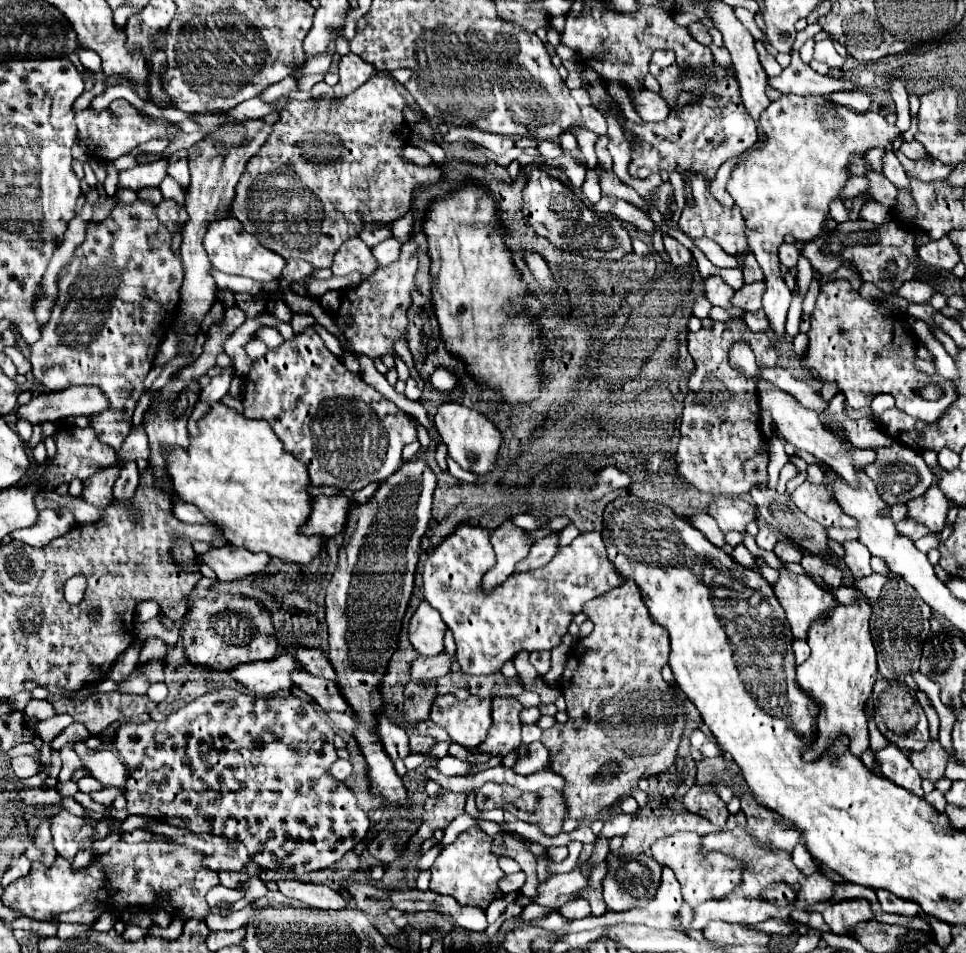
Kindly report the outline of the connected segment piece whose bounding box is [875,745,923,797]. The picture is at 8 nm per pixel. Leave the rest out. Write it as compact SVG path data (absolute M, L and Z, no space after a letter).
M889 745L883 751L877 751L875 757L881 761L881 775L887 777L889 781L893 781L899 787L909 789L911 793L923 797L923 789L921 789L921 777L919 773L913 769L911 761L907 761L907 755L897 749L895 745Z

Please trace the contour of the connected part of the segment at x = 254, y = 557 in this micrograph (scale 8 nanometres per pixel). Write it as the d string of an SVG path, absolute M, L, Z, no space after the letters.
M225 545L221 549L211 549L201 561L217 573L219 581L237 581L261 573L271 557L267 557L267 553L251 553L247 549Z

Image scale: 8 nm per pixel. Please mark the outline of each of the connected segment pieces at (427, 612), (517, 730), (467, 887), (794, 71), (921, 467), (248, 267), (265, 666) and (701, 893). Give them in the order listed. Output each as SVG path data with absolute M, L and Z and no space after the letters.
M423 601L417 609L417 613L411 617L409 623L409 639L411 645L427 657L435 657L439 655L445 647L443 647L443 637L445 637L445 623L439 617L439 611L433 609L431 605L427 605L427 601Z
M495 697L493 699L493 725L489 729L487 741L481 745L481 751L491 755L507 755L513 747L519 745L521 737L521 713L523 705L513 697Z
M471 827L457 835L457 839L447 845L441 855L431 865L431 891L439 895L451 895L461 905L481 905L487 907L491 895L499 889L497 881L503 877L503 871L497 865L497 857L491 853L491 837L479 827Z
M791 49L791 65L781 71L781 75L771 77L769 85L779 89L781 93L795 93L795 95L831 95L835 91L855 91L857 85L849 79L819 75L803 63L797 49Z
M893 443L891 447L875 449L875 453L877 453L875 461L869 463L865 471L871 477L871 481L875 481L875 487L879 489L879 497L883 497L889 505L907 503L911 497L923 495L929 489L929 485L933 483L933 475L929 471L929 467L925 465L923 457L915 449L911 449L903 443Z
M235 217L213 221L205 233L203 247L205 247L207 255L211 257L211 265L215 269L229 273L229 275L249 277L253 281L273 281L275 275L281 275L281 271L287 263L283 257L279 257L277 253L263 247L259 243L259 239L255 239L255 235L243 231L241 223Z
M279 655L273 661L255 661L241 663L229 671L231 679L247 687L251 693L277 693L281 689L291 689L291 669L299 669L301 665L289 655Z
M675 833L669 837L657 839L651 845L653 859L659 863L663 863L663 859L665 859L667 867L673 869L677 881L681 883L683 899L691 907L697 907L699 903L709 901L709 899L723 899L729 891L733 891L741 883L741 875L745 869L743 861L737 857L729 857L723 853L701 855L699 843L701 843L701 837L697 833Z

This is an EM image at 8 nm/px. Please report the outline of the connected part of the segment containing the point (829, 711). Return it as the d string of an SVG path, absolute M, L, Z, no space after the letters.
M861 595L849 605L837 605L831 617L815 621L815 625L809 629L807 643L811 647L811 657L797 667L797 681L801 689L819 703L821 711L817 723L817 741L805 751L805 761L815 761L821 757L821 753L839 739L839 735L849 737L851 753L857 757L869 747L869 729L863 707L877 681L877 659L869 633L869 617L871 601L869 597Z

